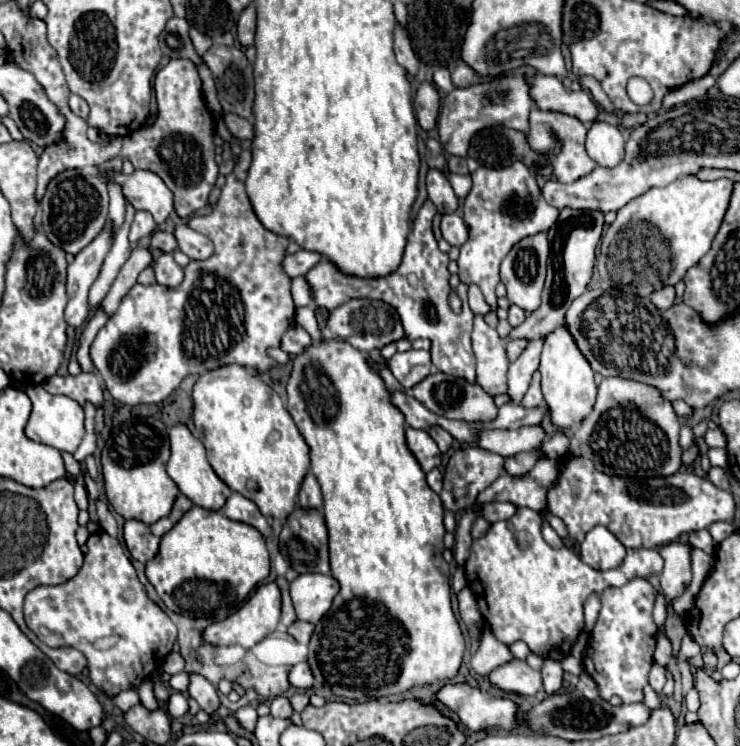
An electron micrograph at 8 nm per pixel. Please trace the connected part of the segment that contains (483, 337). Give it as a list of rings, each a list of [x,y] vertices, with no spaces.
[[[482,315],[474,317],[471,333],[472,350],[477,359],[477,383],[489,395],[501,395],[507,391],[507,355],[505,341],[497,335]]]

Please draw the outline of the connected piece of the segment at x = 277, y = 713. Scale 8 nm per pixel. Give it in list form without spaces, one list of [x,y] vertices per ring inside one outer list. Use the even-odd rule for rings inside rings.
[[[279,695],[271,701],[271,715],[277,717],[277,719],[289,719],[293,715],[293,709],[291,709],[291,703],[285,695]]]

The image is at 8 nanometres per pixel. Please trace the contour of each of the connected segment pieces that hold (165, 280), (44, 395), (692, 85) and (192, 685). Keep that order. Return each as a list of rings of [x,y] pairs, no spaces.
[[[161,253],[153,261],[157,283],[165,287],[177,287],[183,281],[183,269],[173,261],[171,253]]]
[[[41,385],[27,387],[27,395],[29,395],[31,403],[33,403],[33,411],[31,411],[31,417],[29,417],[27,425],[25,425],[25,435],[31,441],[55,447],[59,451],[75,453],[77,445],[81,443],[81,439],[85,435],[81,405],[77,401],[65,397],[65,395],[51,395]]]
[[[703,75],[703,77],[693,79],[693,81],[677,87],[677,89],[671,89],[663,99],[663,109],[671,109],[671,107],[675,107],[679,103],[685,103],[689,99],[703,97],[707,93],[707,89],[713,87],[713,85],[715,85],[715,79],[711,75]]]
[[[191,673],[189,675],[189,695],[199,703],[199,707],[207,713],[213,713],[219,707],[219,697],[215,687],[201,675]]]

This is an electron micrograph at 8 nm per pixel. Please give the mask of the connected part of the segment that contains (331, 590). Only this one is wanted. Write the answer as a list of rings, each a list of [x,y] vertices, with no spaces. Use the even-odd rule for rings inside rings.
[[[305,573],[291,583],[291,599],[295,605],[297,619],[317,623],[331,607],[339,583],[331,575]]]

